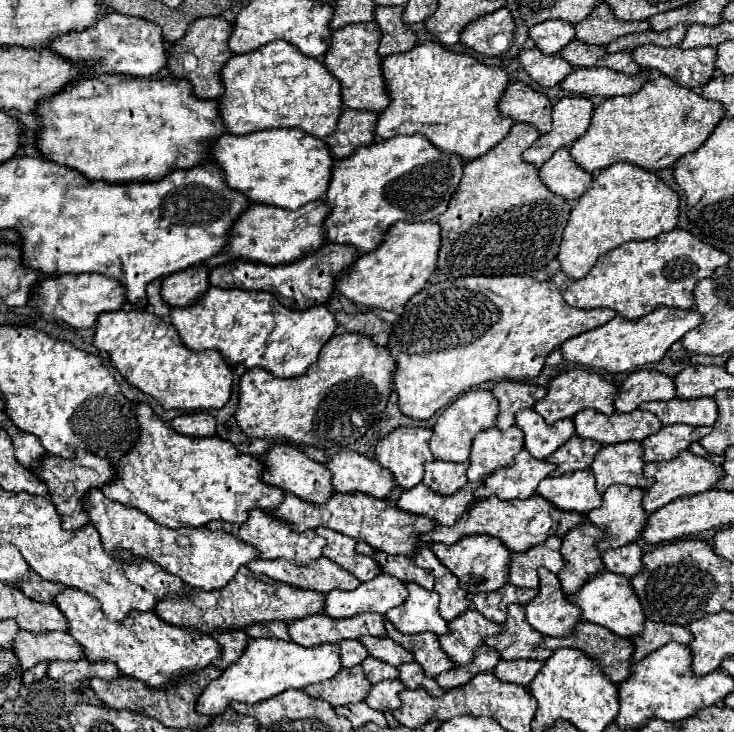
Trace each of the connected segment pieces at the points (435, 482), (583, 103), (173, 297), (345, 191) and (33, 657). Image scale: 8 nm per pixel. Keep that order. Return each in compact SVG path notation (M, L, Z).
M432 461L426 467L424 473L424 485L430 487L434 493L440 495L452 495L458 489L462 489L468 479L466 479L466 471L468 471L468 463L448 463L448 461Z
M564 97L552 107L552 129L536 139L522 155L526 163L540 167L560 147L570 147L590 125L592 101L586 97Z
M204 265L190 267L168 275L162 281L162 299L170 307L190 307L194 305L210 287L208 269Z
M398 135L368 147L356 149L350 157L340 159L332 165L332 177L326 193L326 203L332 207L330 215L324 221L326 239L332 243L344 243L358 249L358 253L374 251L384 231L396 221L434 221L444 209L452 193L456 191L462 177L460 157L440 153L430 141L424 141L420 135Z
M20 631L14 649L22 669L32 669L40 661L80 661L84 659L82 647L68 633L34 635Z

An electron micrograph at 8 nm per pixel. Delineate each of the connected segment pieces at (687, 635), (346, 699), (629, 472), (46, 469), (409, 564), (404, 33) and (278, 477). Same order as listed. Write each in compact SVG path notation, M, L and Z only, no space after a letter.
M646 621L646 629L642 635L636 635L634 639L636 651L634 651L634 663L642 661L646 655L650 655L652 651L664 647L670 641L676 643L684 643L688 645L692 641L692 631L688 627L680 627L680 625L668 625L668 623L654 623L654 621Z
M356 665L352 669L342 669L336 675L336 679L324 681L324 685L310 685L308 689L302 689L302 691L310 697L328 701L332 707L338 707L338 705L364 701L370 689L372 689L372 683L364 677L362 667Z
M624 441L616 445L606 445L596 455L592 463L592 473L596 477L596 489L606 493L612 485L632 485L648 489L654 485L652 479L644 477L644 449L638 441Z
M80 451L76 453L74 459L64 459L58 455L46 455L44 463L40 469L36 469L36 475L48 485L50 491L50 499L56 505L58 513L62 515L62 527L66 531L76 531L84 525L90 523L88 519L88 511L84 509L84 495L88 495L88 491L92 489L100 489L104 485L108 485L110 481L116 481L116 467L102 457L96 457L88 451Z
M358 541L356 551L362 553L362 555L374 557L374 559L378 561L378 565L382 567L384 573L388 573L388 575L392 575L392 577L398 577L398 579L404 581L404 583L410 583L410 581L412 581L412 583L422 585L422 587L428 589L428 591L434 589L434 577L432 577L428 571L420 569L420 567L414 563L412 557L388 555L388 553L384 553L384 551L378 551L378 549L370 547L370 545L364 543L364 541Z
M376 7L374 21L380 27L382 39L378 47L380 57L410 51L416 45L416 35L402 23L402 7Z
M276 445L264 459L264 465L266 465L266 471L264 471L264 481L266 483L272 483L284 491L290 491L294 493L296 497L308 501L308 503L314 503L314 505L322 505L326 503L332 493L334 493L334 487L332 487L332 473L328 471L326 465L322 463L316 463L312 459L308 459L302 451L298 451L296 447L292 445Z

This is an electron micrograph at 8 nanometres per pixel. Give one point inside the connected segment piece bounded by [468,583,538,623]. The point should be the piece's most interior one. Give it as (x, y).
(493, 606)

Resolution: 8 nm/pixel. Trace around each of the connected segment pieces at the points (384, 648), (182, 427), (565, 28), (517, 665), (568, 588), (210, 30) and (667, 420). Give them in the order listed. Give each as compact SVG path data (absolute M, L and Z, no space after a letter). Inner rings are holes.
M362 637L360 641L370 651L372 657L376 657L376 659L380 659L384 663L390 663L394 667L414 661L412 653L408 653L402 645L398 645L390 637Z
M206 411L200 413L186 413L176 417L172 423L172 429L186 437L214 437L216 435L216 423L214 417Z
M544 21L530 27L530 39L540 51L554 55L574 39L574 25L566 21Z
M500 661L494 669L494 675L500 681L528 687L532 683L532 679L536 677L536 673L542 669L542 665L544 663L540 663L540 661Z
M584 523L568 537L562 537L562 557L564 557L564 573L558 575L562 581L562 591L566 595L576 593L576 589L582 589L582 585L602 573L604 561L596 549L596 543L602 541L604 531L592 523Z
M220 17L196 19L188 27L186 35L168 47L166 71L178 79L186 79L192 85L192 91L198 99L218 99L224 91L220 83L220 69L232 57L232 51L228 49L230 31L232 25Z
M670 399L670 401L652 401L640 405L640 409L646 409L654 413L664 425L714 425L718 419L718 405L714 399Z

